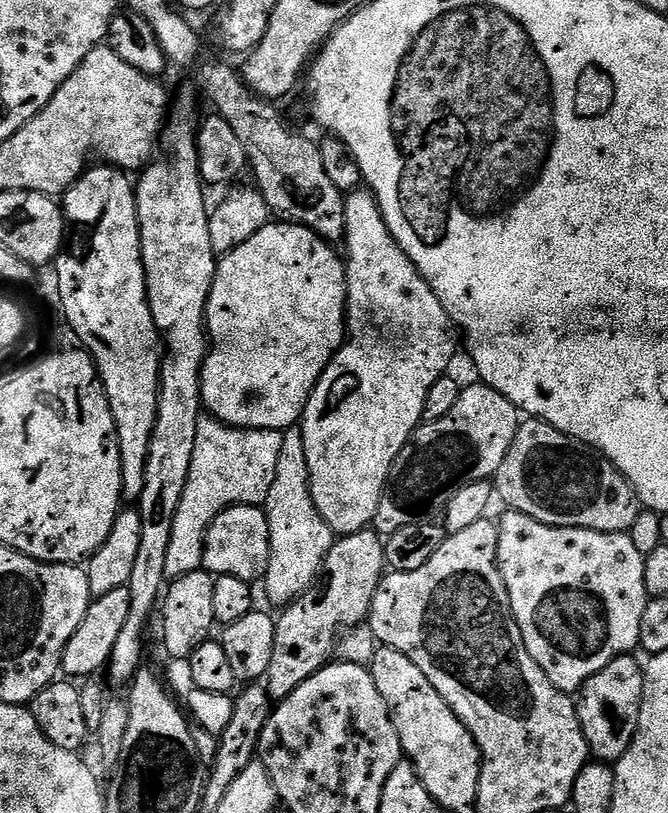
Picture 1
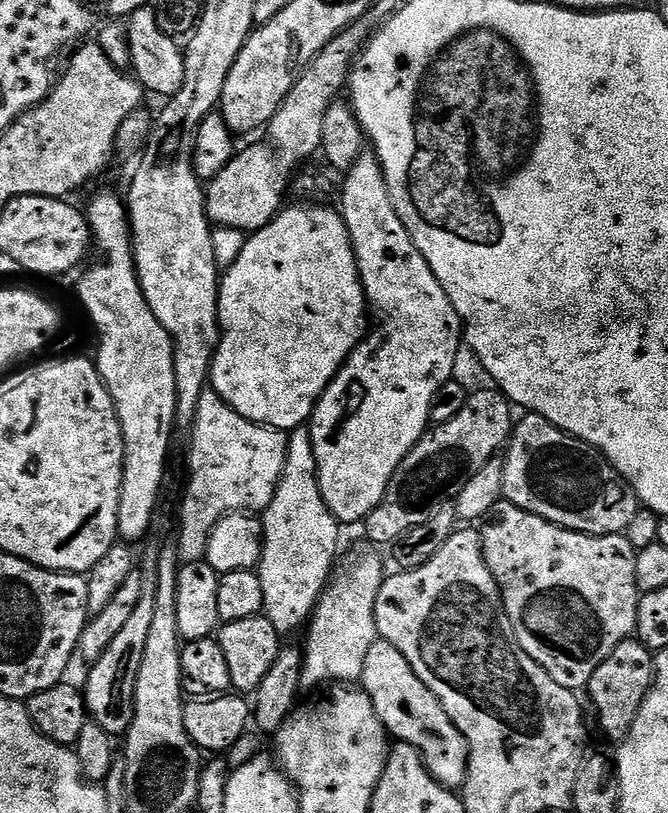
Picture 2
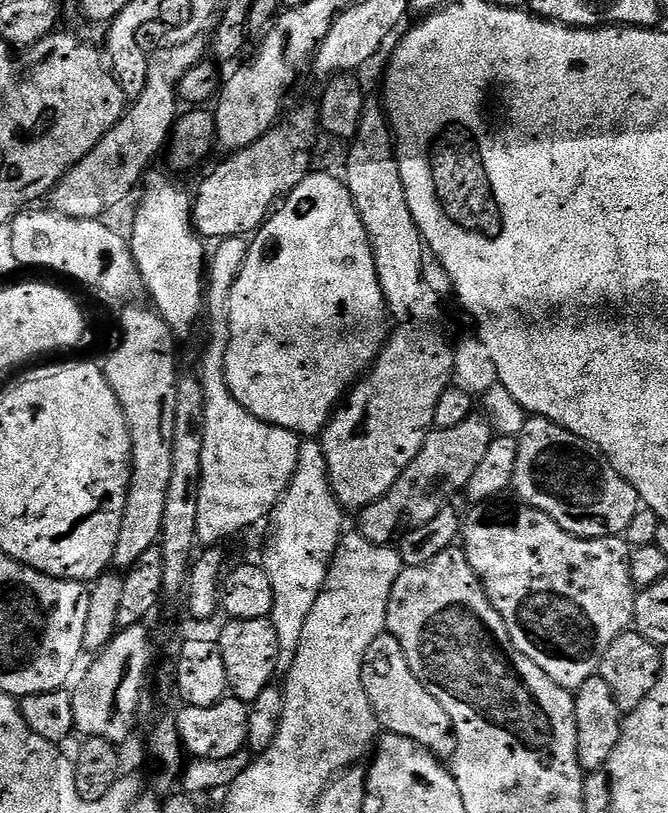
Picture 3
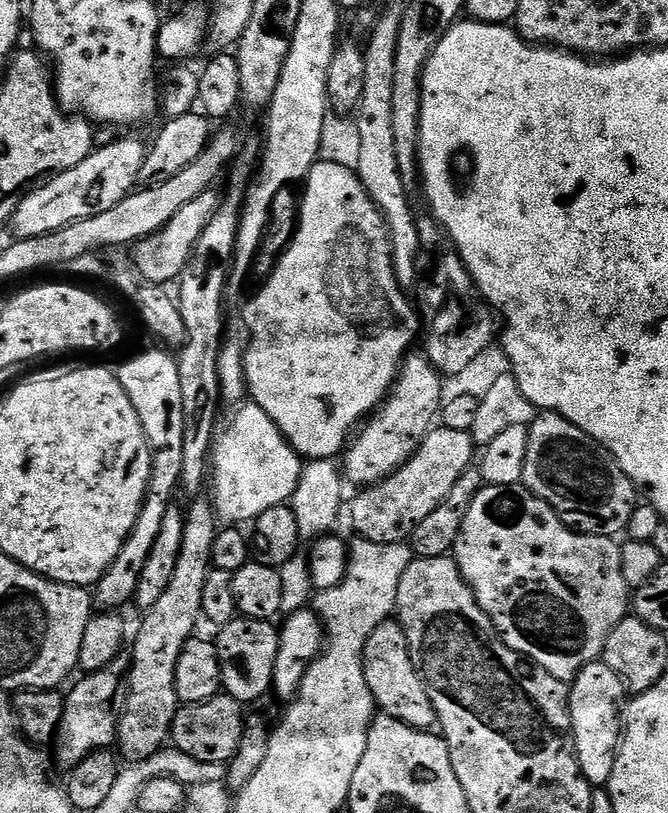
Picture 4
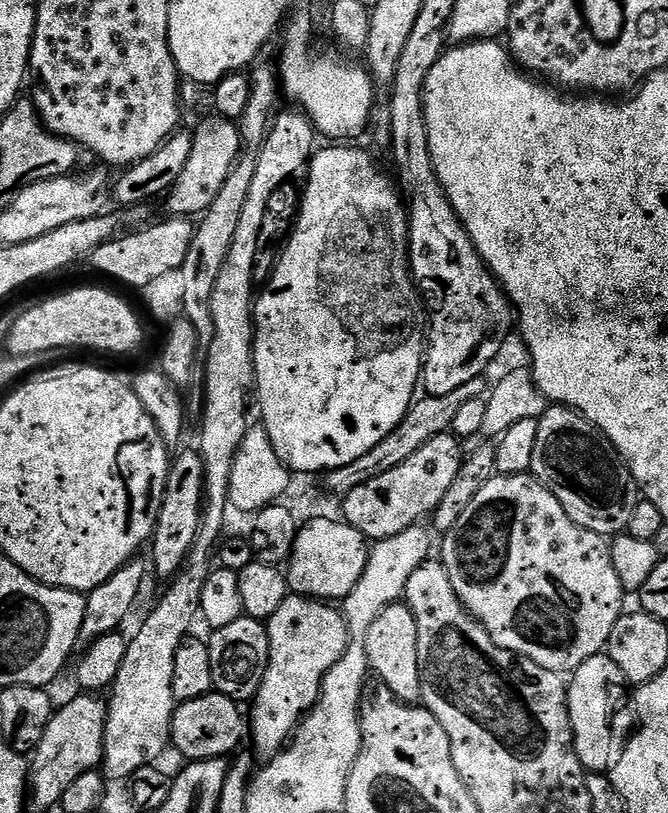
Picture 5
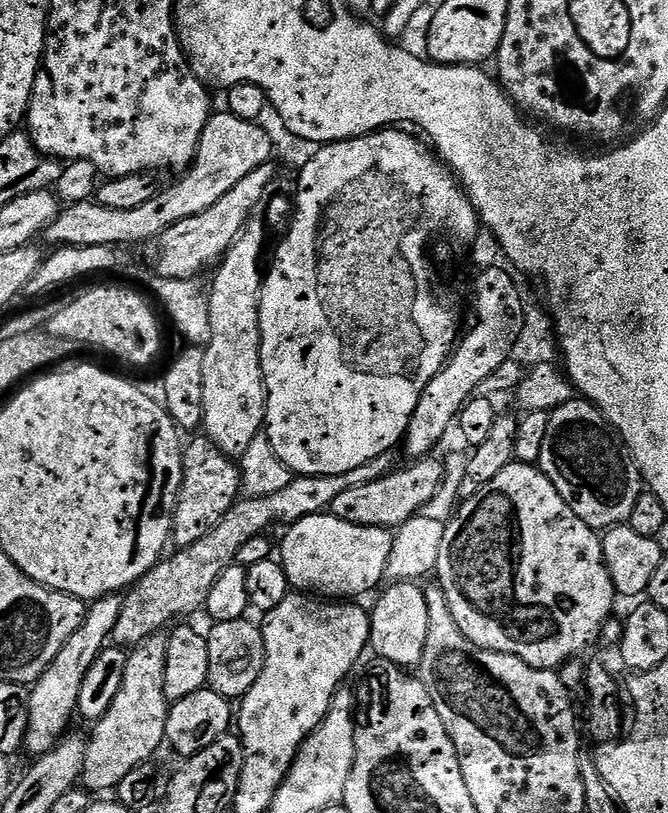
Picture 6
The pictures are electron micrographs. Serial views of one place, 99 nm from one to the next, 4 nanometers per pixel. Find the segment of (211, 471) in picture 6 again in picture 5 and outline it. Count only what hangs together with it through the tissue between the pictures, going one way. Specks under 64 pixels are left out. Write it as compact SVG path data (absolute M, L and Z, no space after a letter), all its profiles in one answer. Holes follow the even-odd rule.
M199 451L184 452L180 457L171 461L168 470L168 485L164 491L164 501L160 507L158 514L158 522L156 523L156 531L153 532L150 541L150 549L152 548L152 564L150 560L150 568L157 572L160 576L175 577L176 573L183 568L184 563L188 561L190 550L194 546L194 538L200 529L200 514L204 502L204 467L202 466L202 458Z

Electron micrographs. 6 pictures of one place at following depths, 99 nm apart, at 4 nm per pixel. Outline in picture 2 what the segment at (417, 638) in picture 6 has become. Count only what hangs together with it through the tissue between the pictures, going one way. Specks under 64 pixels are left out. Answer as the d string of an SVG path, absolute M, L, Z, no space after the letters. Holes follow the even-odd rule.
M377 639L366 653L366 666L362 666L359 687L374 702L376 716L384 724L389 737L401 744L409 744L419 750L428 773L443 788L463 789L468 777L468 743L464 735L454 726L450 714L442 702L414 674L410 662L402 658L402 650L390 642Z

